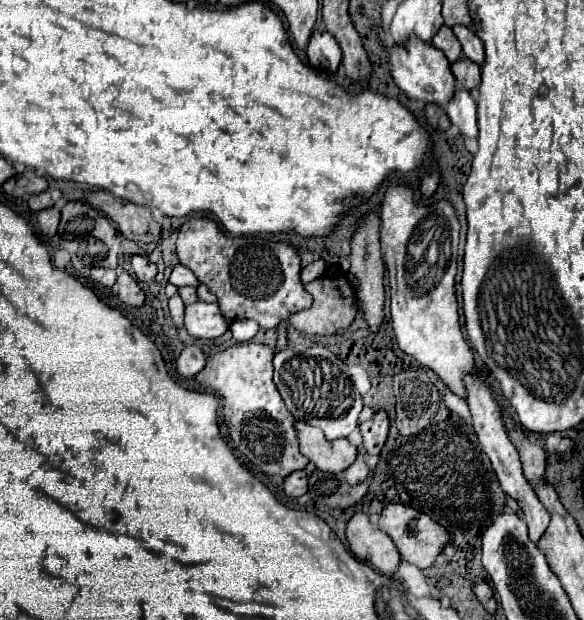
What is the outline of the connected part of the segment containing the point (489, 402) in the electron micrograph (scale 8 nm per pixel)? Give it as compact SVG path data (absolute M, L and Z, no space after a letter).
M482 375L478 377L466 377L466 401L468 401L468 407L470 407L470 413L472 413L472 419L474 419L474 429L476 429L476 435L478 435L478 441L482 445L482 451L488 455L490 463L492 463L492 469L496 473L496 479L500 483L500 487L518 501L518 505L522 507L524 511L524 517L526 517L526 523L528 523L528 533L530 533L530 539L534 543L540 541L542 533L546 533L546 527L550 523L550 511L538 501L538 495L534 493L534 487L530 485L530 481L526 479L526 475L522 473L522 461L518 457L518 451L514 449L514 443L510 441L508 433L506 433L506 425L502 421L502 411L500 411L500 405L496 403L494 395L492 395L492 389L490 385L484 381Z

